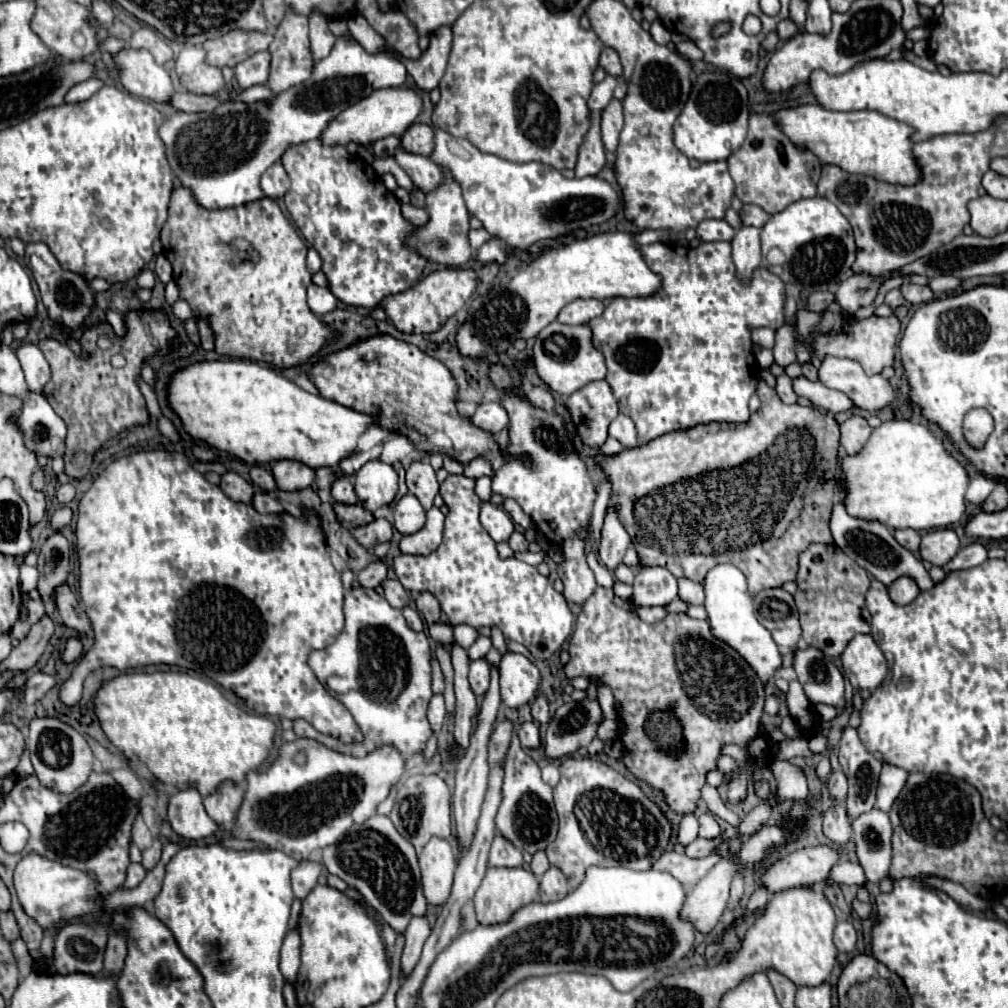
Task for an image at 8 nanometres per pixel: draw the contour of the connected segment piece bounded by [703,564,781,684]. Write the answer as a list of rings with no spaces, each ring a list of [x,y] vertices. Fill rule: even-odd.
[[[717,564],[715,568],[709,570],[703,588],[705,588],[705,608],[709,614],[713,636],[735,648],[747,660],[747,664],[757,672],[761,682],[767,684],[771,676],[781,668],[781,654],[775,640],[771,638],[771,632],[765,626],[761,626],[759,620],[755,618],[753,598],[747,592],[747,582],[743,572],[733,564]]]

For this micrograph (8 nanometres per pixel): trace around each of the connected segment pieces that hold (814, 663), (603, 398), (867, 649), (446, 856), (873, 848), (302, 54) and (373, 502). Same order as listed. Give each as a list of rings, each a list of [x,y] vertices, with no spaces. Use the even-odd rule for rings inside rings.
[[[809,646],[807,650],[795,652],[793,666],[797,672],[797,680],[807,692],[811,704],[827,704],[835,708],[841,706],[845,680],[831,658]]]
[[[605,380],[589,382],[565,400],[577,434],[583,444],[601,448],[607,440],[607,428],[619,414],[617,400]]]
[[[869,634],[855,636],[841,654],[841,662],[855,690],[875,690],[887,676],[887,660]]]
[[[431,838],[419,854],[423,876],[423,894],[431,906],[441,906],[451,894],[453,874],[457,868],[453,850],[447,840]]]
[[[873,808],[853,820],[855,854],[869,882],[889,878],[893,826],[885,812]]]
[[[293,8],[287,10],[283,22],[279,24],[275,38],[269,46],[269,54],[271,54],[271,72],[269,72],[269,80],[267,86],[273,90],[273,94],[281,94],[285,90],[289,90],[291,86],[297,86],[299,82],[305,82],[311,78],[313,74],[313,54],[309,48],[309,26],[307,26],[307,18],[303,14],[297,14]]]
[[[379,460],[367,462],[355,474],[355,494],[359,504],[369,512],[377,512],[381,506],[391,504],[397,494],[395,470]]]

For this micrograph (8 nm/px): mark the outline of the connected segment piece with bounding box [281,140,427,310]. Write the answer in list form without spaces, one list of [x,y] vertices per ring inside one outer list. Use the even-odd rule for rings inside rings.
[[[319,140],[289,146],[281,156],[281,164],[291,178],[291,188],[283,198],[285,206],[305,240],[311,242],[311,246],[321,254],[323,272],[329,280],[329,290],[341,302],[373,310],[389,294],[399,294],[419,280],[427,262],[421,256],[415,256],[413,252],[403,248],[401,244],[401,238],[413,232],[415,226],[403,220],[399,212],[399,200],[383,186],[381,176],[371,168],[371,164],[367,164],[357,154],[349,154],[343,146],[327,148]]]

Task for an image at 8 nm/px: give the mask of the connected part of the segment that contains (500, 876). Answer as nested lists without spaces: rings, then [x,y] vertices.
[[[489,868],[481,886],[475,892],[475,912],[477,920],[483,926],[491,924],[503,924],[507,922],[521,906],[527,906],[531,902],[539,900],[539,882],[535,880],[533,872],[525,868]]]

